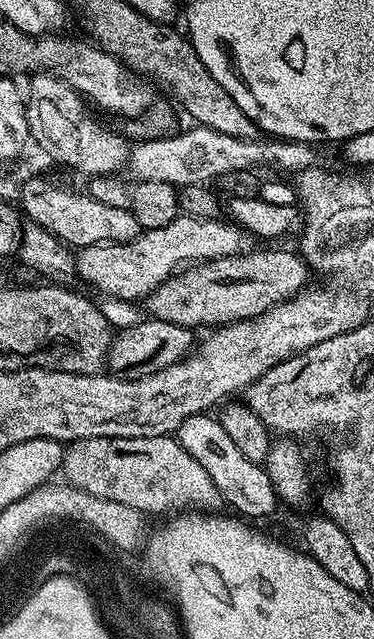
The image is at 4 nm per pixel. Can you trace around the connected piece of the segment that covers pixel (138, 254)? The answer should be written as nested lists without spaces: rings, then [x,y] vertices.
[[[180,213],[176,219],[169,221],[169,225],[161,225],[161,229],[141,233],[128,243],[98,243],[97,245],[80,247],[75,255],[75,275],[78,278],[83,278],[93,290],[100,291],[100,296],[111,296],[132,301],[144,300],[148,293],[157,289],[157,285],[164,283],[168,277],[175,274],[184,265],[204,263],[217,257],[244,255],[256,250],[257,240],[251,232],[246,231],[245,228],[233,221],[224,219],[223,217],[202,219]]]

